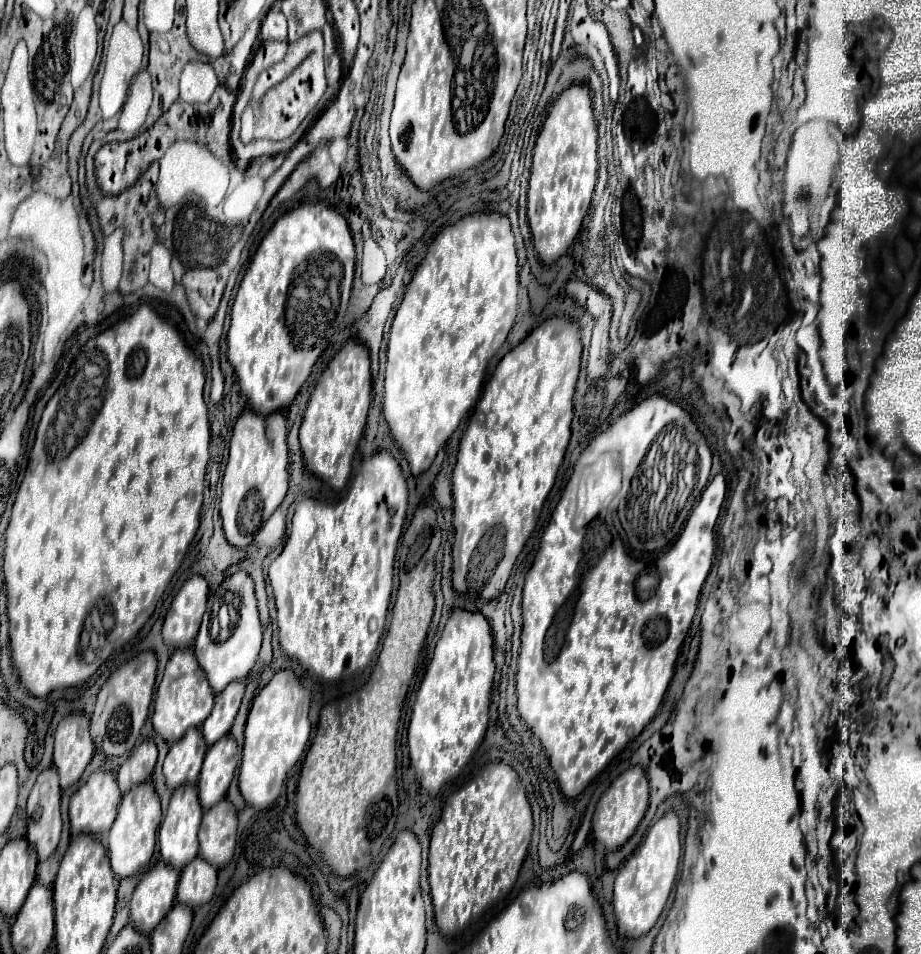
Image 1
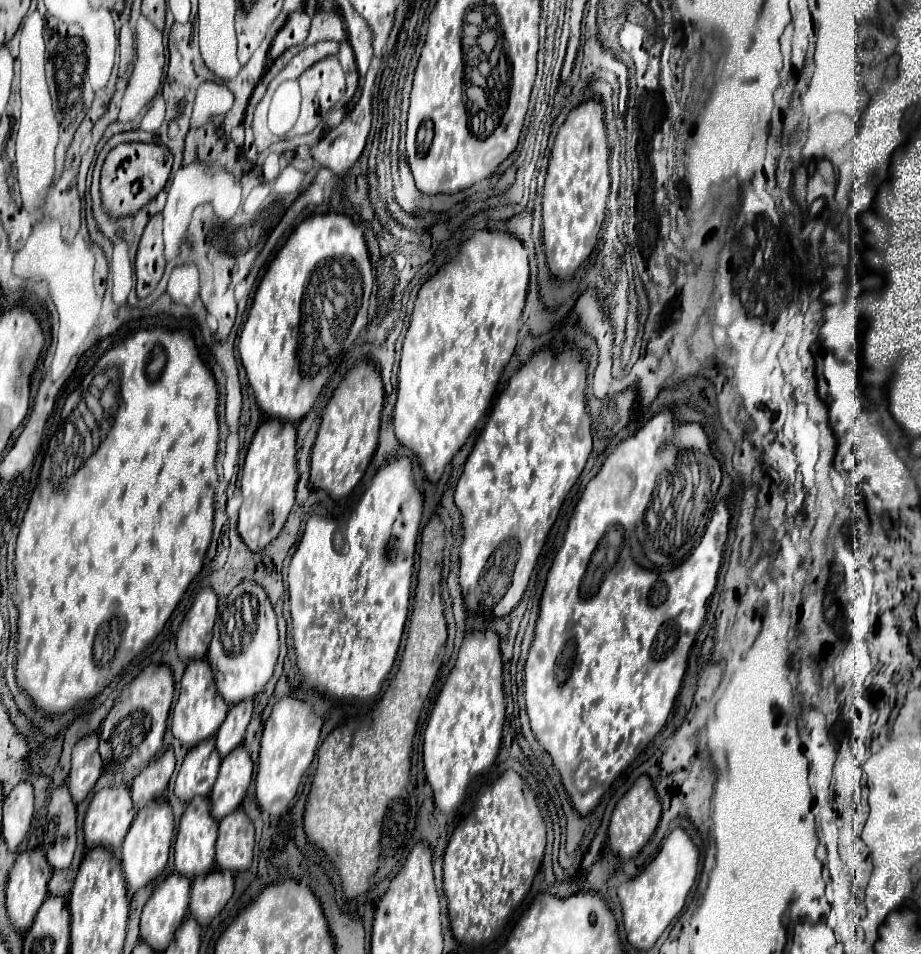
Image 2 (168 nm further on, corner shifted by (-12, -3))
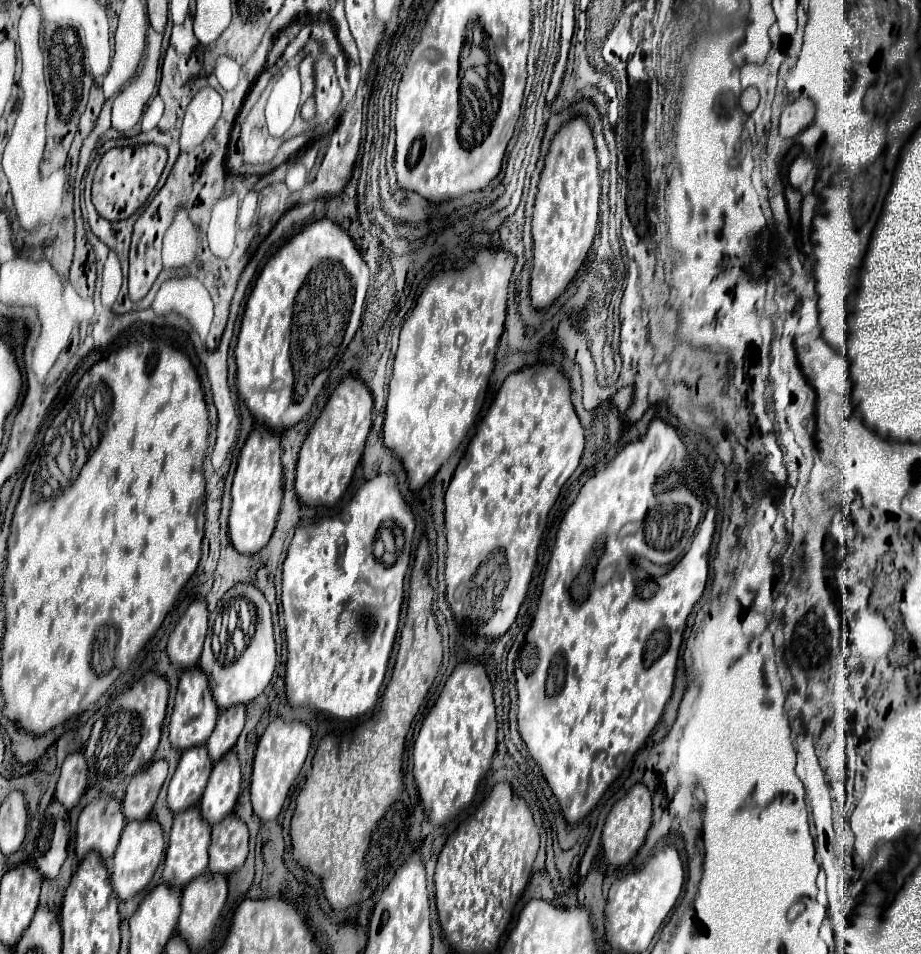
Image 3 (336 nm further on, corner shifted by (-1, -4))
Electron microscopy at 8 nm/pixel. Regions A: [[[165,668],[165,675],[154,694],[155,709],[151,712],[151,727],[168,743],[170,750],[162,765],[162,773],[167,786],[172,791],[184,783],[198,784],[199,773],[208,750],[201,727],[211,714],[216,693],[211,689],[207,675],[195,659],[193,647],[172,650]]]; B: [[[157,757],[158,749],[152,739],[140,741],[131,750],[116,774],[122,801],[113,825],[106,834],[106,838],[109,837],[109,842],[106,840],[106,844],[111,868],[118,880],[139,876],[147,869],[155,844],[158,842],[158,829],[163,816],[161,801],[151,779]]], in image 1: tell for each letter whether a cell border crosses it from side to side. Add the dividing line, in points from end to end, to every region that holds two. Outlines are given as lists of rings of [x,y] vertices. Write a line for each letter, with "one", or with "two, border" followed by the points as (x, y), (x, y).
A: two, border (200, 729), (191, 727), (171, 744)
B: two, border (150, 779), (141, 781), (122, 793)

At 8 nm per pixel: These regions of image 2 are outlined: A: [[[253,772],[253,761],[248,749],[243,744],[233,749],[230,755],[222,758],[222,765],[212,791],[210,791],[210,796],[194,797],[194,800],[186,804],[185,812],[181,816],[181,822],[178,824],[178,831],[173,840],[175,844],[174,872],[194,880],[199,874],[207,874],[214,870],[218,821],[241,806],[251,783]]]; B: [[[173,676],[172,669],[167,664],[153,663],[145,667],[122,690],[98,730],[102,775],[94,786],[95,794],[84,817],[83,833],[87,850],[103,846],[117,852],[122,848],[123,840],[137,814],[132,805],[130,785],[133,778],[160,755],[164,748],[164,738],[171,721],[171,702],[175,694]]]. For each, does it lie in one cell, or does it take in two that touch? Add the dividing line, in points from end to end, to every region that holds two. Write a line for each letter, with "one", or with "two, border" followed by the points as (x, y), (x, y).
A: two, border (209, 797), (210, 814), (217, 822)
B: two, border (129, 788), (126, 785), (117, 785), (103, 787), (94, 792)

